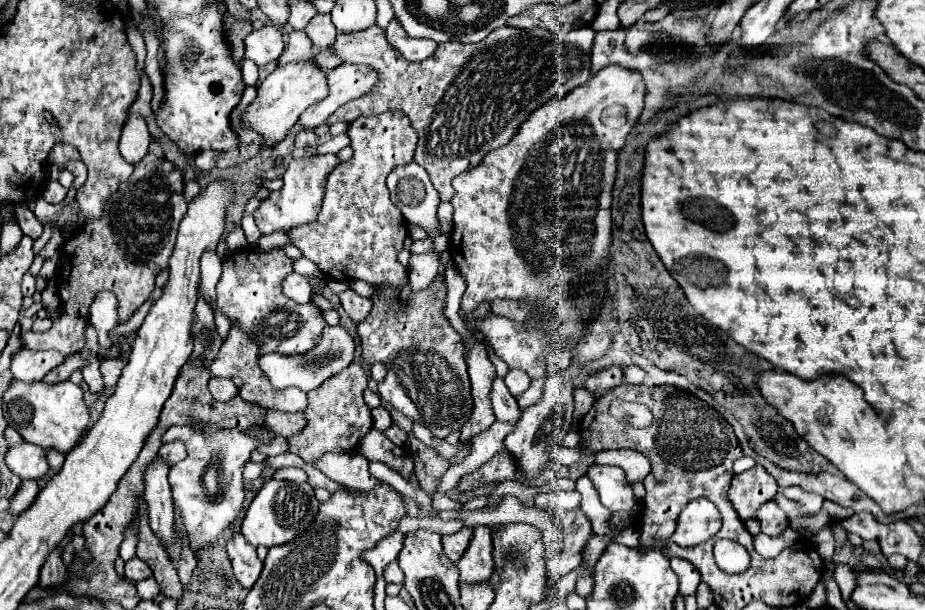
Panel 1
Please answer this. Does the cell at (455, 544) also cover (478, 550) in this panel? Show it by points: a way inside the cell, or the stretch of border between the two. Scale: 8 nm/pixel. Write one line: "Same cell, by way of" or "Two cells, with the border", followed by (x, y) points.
Two cells, with the border (457, 564), (459, 562), (459, 559), (461, 559), (461, 557), (465, 554), (465, 551), (469, 548), (471, 539), (474, 535), (474, 528)

